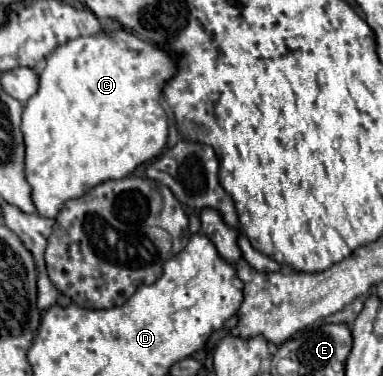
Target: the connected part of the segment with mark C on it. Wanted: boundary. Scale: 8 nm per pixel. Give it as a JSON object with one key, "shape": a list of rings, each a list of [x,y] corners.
{"shape":[[[121,29],[121,31],[113,31],[111,35],[113,35],[113,39],[105,39],[105,35],[77,37],[77,39],[71,39],[69,43],[57,47],[47,57],[43,75],[39,73],[39,89],[37,89],[37,93],[25,103],[23,121],[21,121],[21,133],[23,133],[23,141],[25,141],[25,179],[31,185],[31,199],[33,199],[33,205],[35,205],[35,209],[37,209],[37,213],[41,217],[55,219],[55,215],[61,211],[61,207],[63,207],[63,203],[67,199],[81,197],[85,191],[93,189],[97,183],[103,183],[103,181],[109,181],[109,179],[127,177],[129,173],[135,171],[135,167],[139,167],[141,163],[147,163],[153,157],[157,157],[163,151],[165,143],[167,143],[167,115],[165,115],[165,111],[163,111],[163,107],[159,103],[159,97],[161,97],[163,85],[175,73],[175,59],[171,59],[165,51],[153,47],[151,43],[137,39],[131,31]]]}

